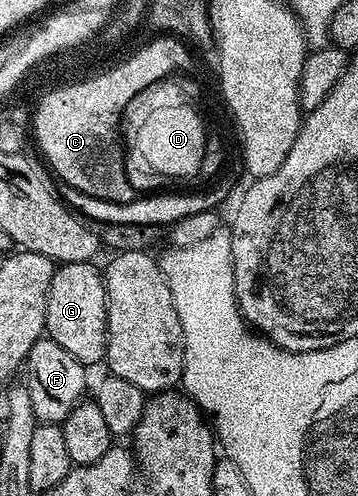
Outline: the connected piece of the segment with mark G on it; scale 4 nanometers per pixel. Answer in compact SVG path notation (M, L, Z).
M93 261L58 264L47 291L45 333L86 367L100 366L107 351L107 291L102 270L95 266Z

